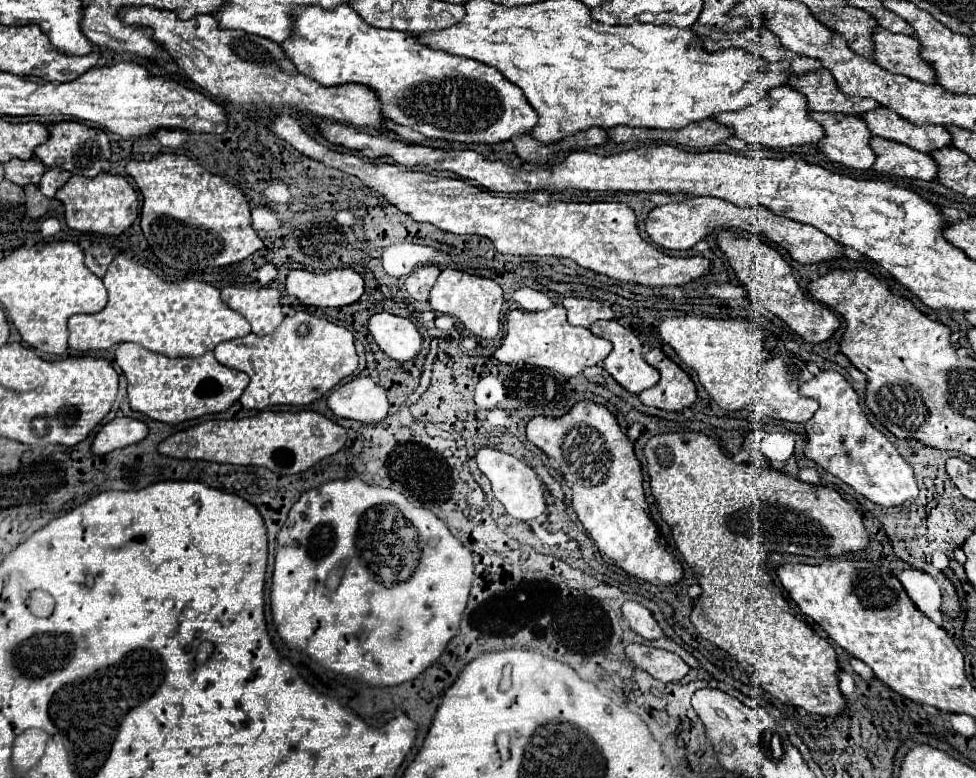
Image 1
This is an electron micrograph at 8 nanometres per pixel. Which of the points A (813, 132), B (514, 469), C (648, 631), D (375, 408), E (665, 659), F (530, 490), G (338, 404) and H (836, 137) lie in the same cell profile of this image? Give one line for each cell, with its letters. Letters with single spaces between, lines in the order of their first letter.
A
B F
C
D G
E
H

